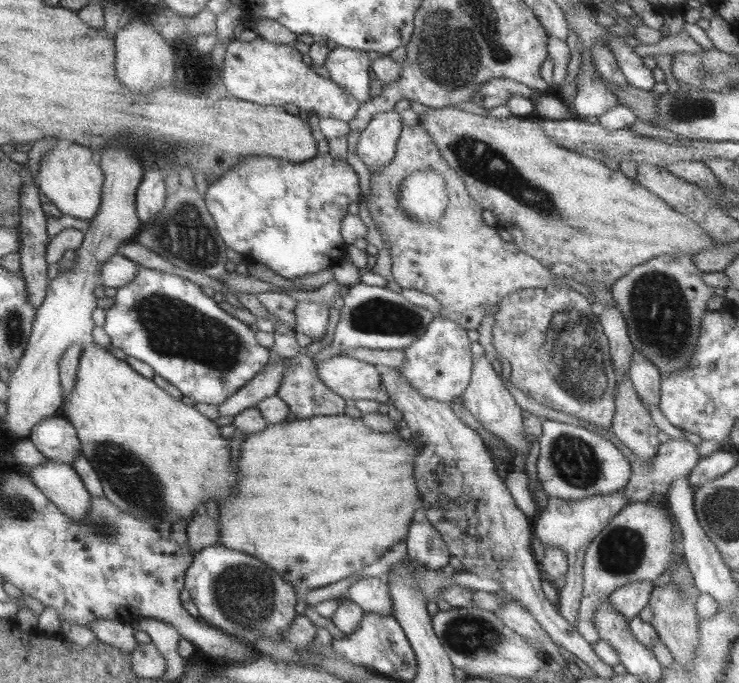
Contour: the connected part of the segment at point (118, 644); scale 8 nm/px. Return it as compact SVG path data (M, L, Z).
M93 620L89 629L95 634L95 639L104 642L109 646L115 646L119 650L131 652L139 642L133 637L134 628L131 625L123 624L113 620Z

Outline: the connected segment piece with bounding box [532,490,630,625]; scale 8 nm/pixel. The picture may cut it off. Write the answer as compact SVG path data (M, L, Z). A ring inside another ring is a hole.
M618 491L605 496L589 496L584 500L562 500L561 498L548 498L547 505L543 511L539 511L532 520L532 537L538 538L543 548L559 547L565 551L567 559L567 570L564 574L564 583L558 590L557 608L559 614L569 624L575 624L575 616L582 598L583 584L583 557L587 545L597 537L597 534L605 528L610 519L621 511L630 501L624 492Z

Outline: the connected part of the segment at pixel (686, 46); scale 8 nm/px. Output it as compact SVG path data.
M680 29L673 37L665 36L655 45L637 44L632 50L637 57L643 59L645 56L656 56L657 54L668 54L669 52L702 54L705 52L701 49L685 32Z

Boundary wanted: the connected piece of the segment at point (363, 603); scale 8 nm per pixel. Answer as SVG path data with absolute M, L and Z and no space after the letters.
M359 577L349 586L346 598L364 612L393 615L388 583L384 578Z

